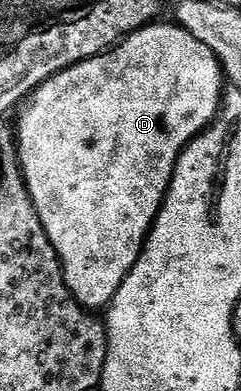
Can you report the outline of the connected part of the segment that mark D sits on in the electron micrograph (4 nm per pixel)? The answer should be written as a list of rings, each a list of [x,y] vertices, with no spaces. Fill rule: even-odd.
[[[159,23],[147,24],[120,40],[114,48],[108,48],[100,56],[82,60],[80,64],[74,64],[72,68],[66,68],[64,72],[50,76],[41,87],[35,89],[29,103],[22,109],[23,117],[19,120],[17,159],[23,173],[23,180],[27,184],[33,206],[41,218],[41,226],[45,226],[45,234],[49,234],[49,242],[53,242],[53,250],[57,250],[65,282],[82,308],[88,310],[106,309],[111,299],[117,294],[117,290],[121,290],[121,282],[125,282],[125,278],[133,270],[143,244],[151,233],[153,222],[161,210],[163,199],[167,197],[179,155],[206,128],[210,128],[216,116],[219,115],[225,99],[223,67],[220,66],[219,59],[215,57],[213,50],[209,50],[205,42],[197,42],[197,38],[193,38],[193,34],[189,34],[189,30],[185,30],[180,24]]]

